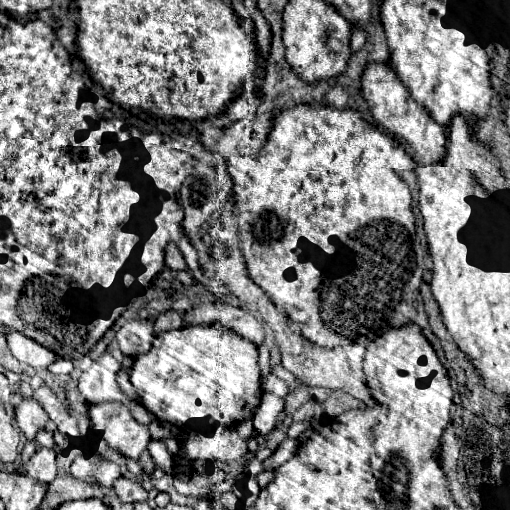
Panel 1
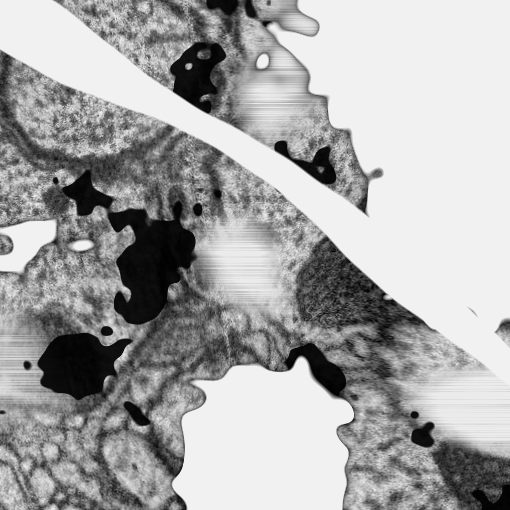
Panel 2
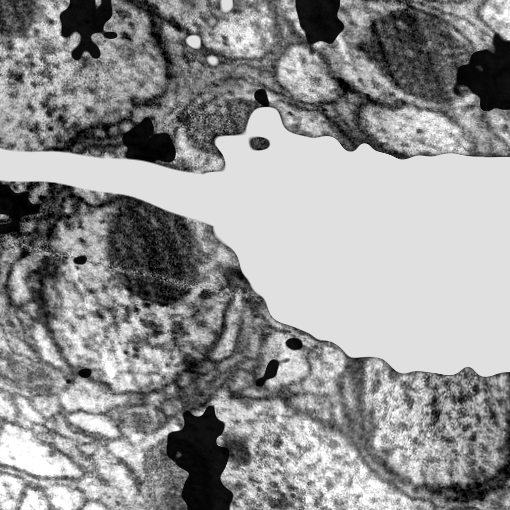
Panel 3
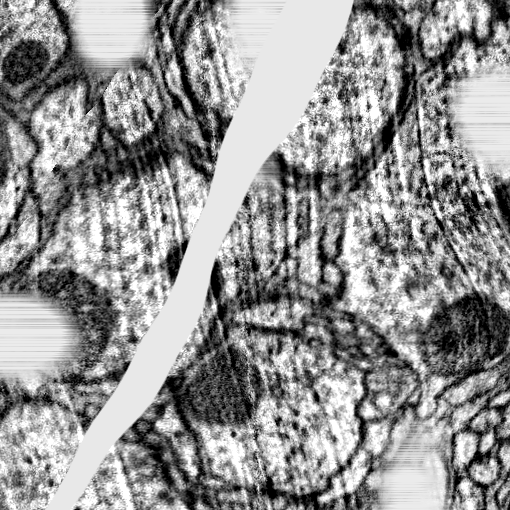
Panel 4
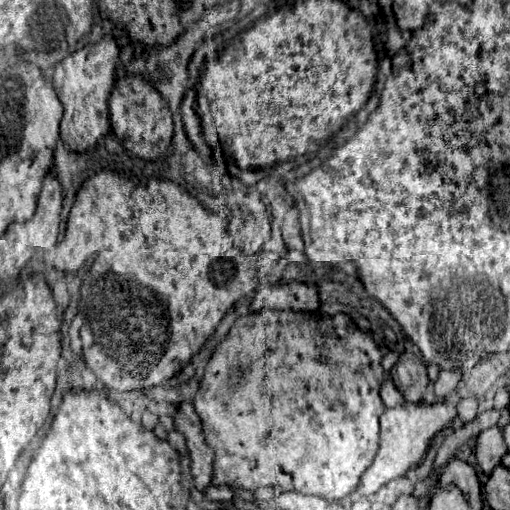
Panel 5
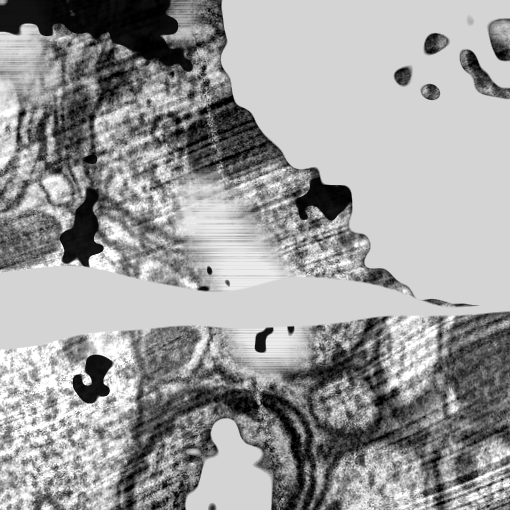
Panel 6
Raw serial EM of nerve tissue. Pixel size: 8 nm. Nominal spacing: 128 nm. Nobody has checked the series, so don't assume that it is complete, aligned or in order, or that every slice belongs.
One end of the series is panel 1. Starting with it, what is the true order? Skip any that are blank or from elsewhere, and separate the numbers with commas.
1, 2, 5, 4, 3, 6

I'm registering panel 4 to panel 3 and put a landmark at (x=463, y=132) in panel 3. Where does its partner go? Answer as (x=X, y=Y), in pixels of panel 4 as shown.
(x=43, y=124)

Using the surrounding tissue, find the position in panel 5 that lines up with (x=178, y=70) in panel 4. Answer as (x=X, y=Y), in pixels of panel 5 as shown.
(x=190, y=117)

